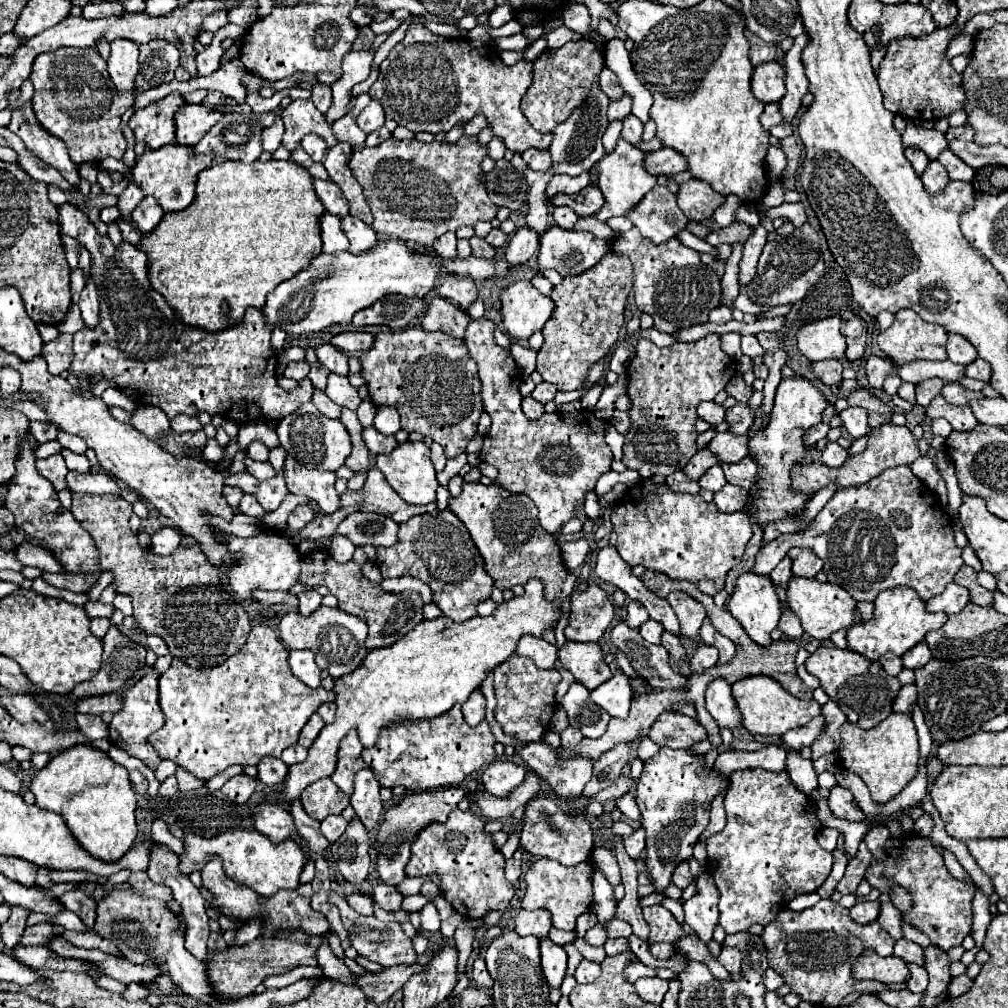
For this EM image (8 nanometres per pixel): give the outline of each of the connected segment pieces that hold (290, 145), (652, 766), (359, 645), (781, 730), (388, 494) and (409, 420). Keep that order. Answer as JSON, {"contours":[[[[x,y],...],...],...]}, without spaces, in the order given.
{"contours":[[[[293,100],[283,110],[283,118],[285,118],[285,134],[281,138],[281,146],[287,148],[289,152],[293,152],[307,134],[317,134],[327,142],[329,148],[337,144],[331,126],[325,122],[325,116],[313,106],[311,100]]],[[[661,748],[655,756],[645,760],[643,772],[637,782],[637,792],[635,792],[635,802],[641,812],[641,828],[645,828],[647,836],[647,870],[657,886],[659,892],[665,890],[665,886],[671,884],[671,874],[677,868],[677,864],[689,860],[693,856],[693,846],[697,844],[701,832],[709,824],[709,812],[711,812],[711,802],[715,796],[727,790],[729,786],[729,776],[719,774],[715,768],[705,766],[705,756],[703,754],[693,754],[691,750],[673,750],[673,748]]],[[[319,606],[311,616],[301,616],[299,612],[289,612],[287,616],[283,616],[283,620],[279,624],[279,632],[281,632],[281,640],[291,650],[313,648],[319,668],[325,670],[331,666],[333,680],[337,680],[345,674],[351,674],[355,668],[359,668],[363,656],[367,656],[367,648],[365,648],[367,624],[361,618],[349,616],[339,608]]],[[[751,676],[735,682],[731,686],[735,704],[741,712],[743,728],[751,734],[763,734],[763,736],[783,736],[785,732],[805,726],[811,718],[821,714],[821,706],[815,700],[799,700],[793,698],[783,686],[767,676]]],[[[375,466],[369,470],[367,476],[369,478],[367,478],[363,490],[359,490],[359,492],[345,490],[345,494],[339,498],[341,508],[359,504],[363,512],[377,512],[377,514],[393,518],[399,524],[409,520],[415,514],[433,512],[437,508],[437,502],[431,502],[431,504],[427,504],[423,508],[403,504],[403,500],[399,500],[399,496],[395,496],[395,492],[391,492],[391,486],[387,484],[385,476]]],[[[411,326],[395,332],[379,332],[373,346],[359,356],[363,370],[361,376],[369,386],[369,396],[375,406],[393,406],[401,414],[401,428],[429,436],[433,442],[445,448],[447,458],[461,454],[467,442],[475,436],[479,416],[483,412],[481,382],[477,376],[477,364],[469,356],[467,346],[461,338],[445,332],[427,332],[421,326]]]]}

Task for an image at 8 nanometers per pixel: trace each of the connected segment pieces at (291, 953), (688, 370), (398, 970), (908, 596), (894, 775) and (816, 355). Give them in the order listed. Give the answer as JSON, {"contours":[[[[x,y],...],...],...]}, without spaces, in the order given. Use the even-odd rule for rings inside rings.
{"contours":[[[[257,938],[255,942],[249,942],[245,946],[229,946],[227,950],[213,956],[213,960],[207,960],[209,966],[209,980],[213,990],[219,998],[243,998],[255,992],[257,984],[263,982],[269,974],[283,974],[297,966],[317,966],[317,948],[321,946],[323,938],[311,938],[309,942],[291,942],[281,938],[263,940]]],[[[707,334],[705,338],[701,338],[701,340],[697,340],[697,342],[677,342],[677,344],[669,346],[669,348],[657,348],[651,340],[641,338],[639,344],[637,344],[637,354],[635,354],[635,358],[629,362],[627,372],[625,372],[625,374],[627,374],[627,394],[629,394],[629,398],[631,398],[631,410],[629,410],[631,428],[629,428],[627,434],[625,434],[623,460],[621,460],[621,462],[623,462],[627,468],[639,472],[641,478],[651,478],[651,476],[655,476],[655,474],[669,476],[669,474],[673,474],[673,472],[677,472],[677,470],[683,470],[683,468],[687,466],[687,462],[691,460],[691,456],[697,452],[697,444],[695,444],[695,440],[697,440],[697,430],[695,430],[697,404],[703,402],[703,400],[713,400],[713,398],[717,396],[717,392],[721,392],[721,390],[725,388],[725,384],[735,376],[735,372],[737,372],[737,362],[735,362],[733,358],[729,358],[729,356],[721,350],[721,346],[719,346],[719,334]]],[[[413,964],[413,966],[391,966],[391,968],[383,968],[381,972],[365,972],[361,976],[357,976],[357,984],[365,990],[367,988],[367,996],[373,998],[377,1004],[387,1002],[399,988],[405,986],[405,982],[421,972],[423,966],[421,964]]],[[[891,588],[881,592],[875,598],[875,616],[869,622],[857,624],[855,628],[847,630],[849,648],[863,654],[869,660],[877,660],[885,652],[893,652],[897,656],[903,656],[909,648],[919,644],[927,632],[941,628],[947,622],[947,614],[943,612],[927,612],[925,602],[919,598],[919,594],[911,588]]],[[[891,714],[887,720],[877,724],[871,730],[863,730],[851,722],[845,722],[841,728],[841,746],[837,750],[841,766],[855,772],[869,788],[871,798],[879,804],[895,798],[917,774],[919,746],[917,730],[907,714]]],[[[839,316],[803,324],[797,330],[797,346],[801,354],[809,360],[845,358],[845,338],[841,336],[839,326],[841,326]]]]}

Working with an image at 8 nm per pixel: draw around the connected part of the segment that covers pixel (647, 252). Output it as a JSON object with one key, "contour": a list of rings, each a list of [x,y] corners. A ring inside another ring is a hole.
{"contour":[[[631,228],[629,232],[615,236],[611,246],[617,254],[631,260],[635,270],[633,296],[637,308],[653,316],[657,330],[673,334],[695,324],[705,324],[709,312],[721,304],[721,276],[699,260],[699,252],[683,246],[679,240],[655,246],[651,240],[645,240],[637,228]]]}

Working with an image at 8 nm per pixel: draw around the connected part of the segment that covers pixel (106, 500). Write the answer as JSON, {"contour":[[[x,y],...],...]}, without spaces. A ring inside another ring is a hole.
{"contour":[[[73,494],[73,506],[71,514],[75,520],[91,534],[97,550],[99,550],[99,566],[101,572],[111,572],[117,594],[127,594],[133,600],[135,620],[139,624],[139,630],[145,634],[155,634],[165,640],[169,646],[169,652],[173,658],[183,660],[191,668],[213,668],[223,664],[229,656],[237,654],[241,646],[245,644],[251,624],[249,616],[245,612],[243,604],[235,604],[235,598],[231,592],[223,592],[225,584],[217,568],[213,568],[197,542],[191,536],[183,536],[179,548],[169,556],[157,556],[151,548],[143,550],[137,534],[129,526],[129,518],[133,514],[131,504],[121,498],[119,494],[101,494],[101,496],[89,496],[89,494]]]}

